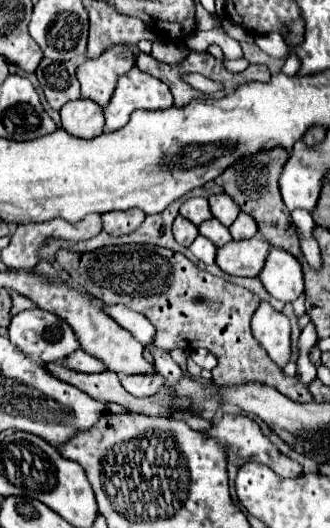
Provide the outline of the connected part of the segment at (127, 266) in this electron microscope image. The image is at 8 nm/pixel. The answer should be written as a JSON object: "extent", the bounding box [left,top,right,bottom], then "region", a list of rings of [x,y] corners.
{"extent":[56,245,312,401],"region":[[[154,245],[102,247],[88,253],[60,249],[56,251],[56,259],[60,261],[60,267],[70,273],[74,283],[82,285],[102,303],[122,303],[132,311],[142,313],[156,327],[156,347],[164,351],[172,351],[176,347],[194,351],[198,347],[206,347],[212,351],[218,359],[218,365],[212,369],[216,385],[244,385],[244,381],[260,381],[260,385],[272,385],[292,401],[312,401],[306,385],[298,377],[286,377],[254,341],[250,317],[260,305],[260,299],[248,289],[198,269],[182,253]]]}

